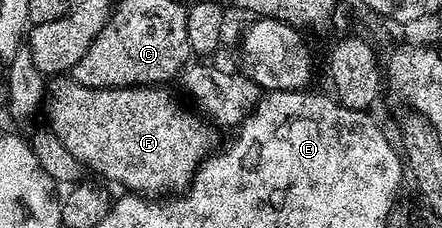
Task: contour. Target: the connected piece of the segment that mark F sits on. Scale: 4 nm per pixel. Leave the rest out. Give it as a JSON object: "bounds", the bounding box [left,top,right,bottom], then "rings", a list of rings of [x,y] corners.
{"bounds":[45,75,216,199],"rings":[[[63,75],[58,79],[52,80],[49,85],[49,92],[45,98],[45,113],[47,109],[47,121],[51,132],[57,135],[57,139],[61,139],[61,143],[65,143],[65,151],[69,151],[69,155],[73,155],[84,166],[87,165],[95,173],[100,173],[107,181],[116,181],[119,185],[124,185],[124,190],[130,191],[135,195],[146,195],[148,198],[155,199],[160,195],[158,193],[167,193],[163,195],[175,195],[180,191],[186,190],[191,184],[191,180],[195,178],[195,173],[200,165],[211,156],[215,141],[216,130],[198,112],[192,111],[190,108],[182,109],[179,101],[170,93],[170,88],[156,87],[153,85],[137,85],[130,89],[86,89],[81,83],[72,81],[70,76]]]}

